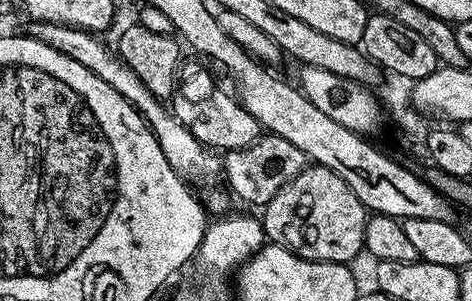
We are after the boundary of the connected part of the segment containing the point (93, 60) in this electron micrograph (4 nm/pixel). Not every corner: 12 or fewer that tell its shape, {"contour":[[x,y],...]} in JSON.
{"contour":[[28,20],[26,36],[69,55],[143,116],[188,183],[220,176],[205,148],[98,36]]}

